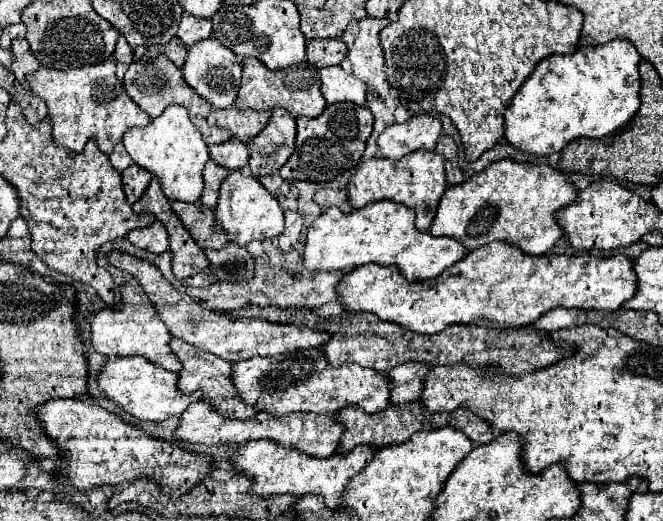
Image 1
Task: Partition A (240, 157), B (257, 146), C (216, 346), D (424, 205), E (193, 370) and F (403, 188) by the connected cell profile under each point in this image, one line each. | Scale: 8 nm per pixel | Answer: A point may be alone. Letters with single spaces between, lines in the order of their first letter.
A
B
C
D F
E

